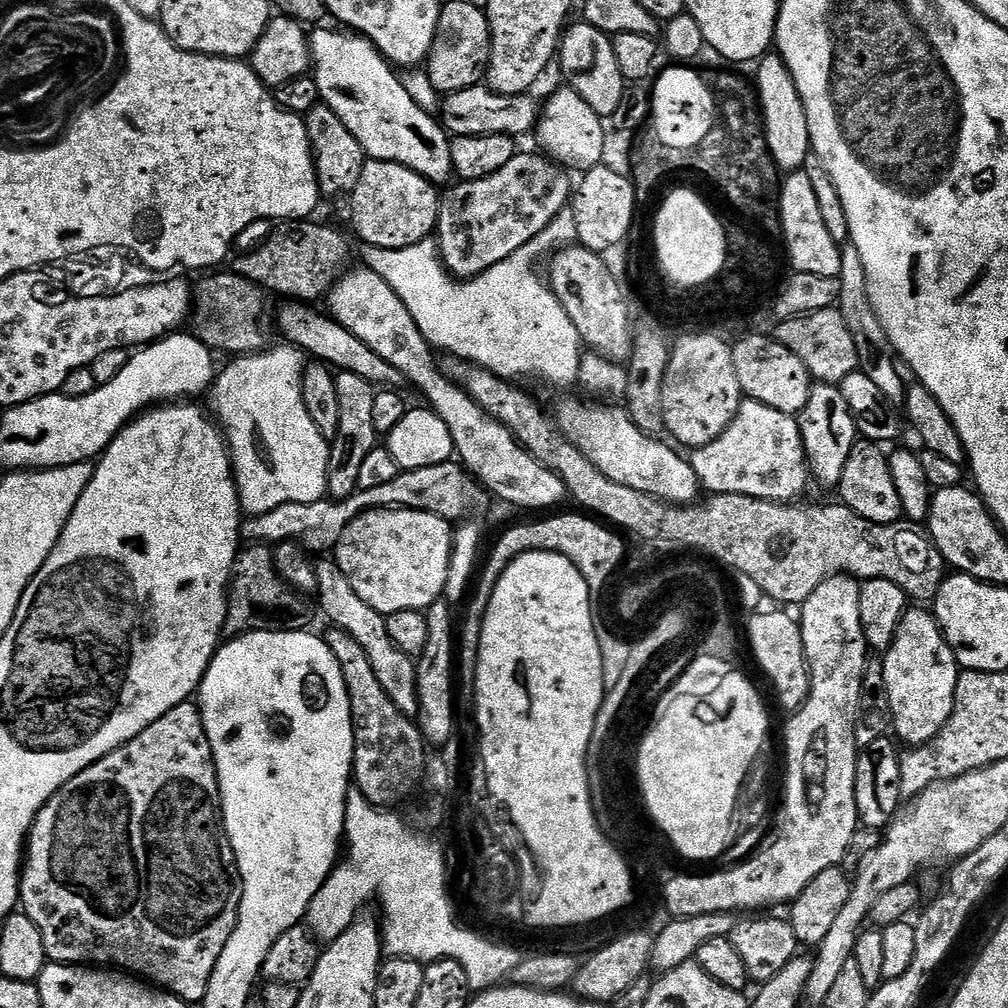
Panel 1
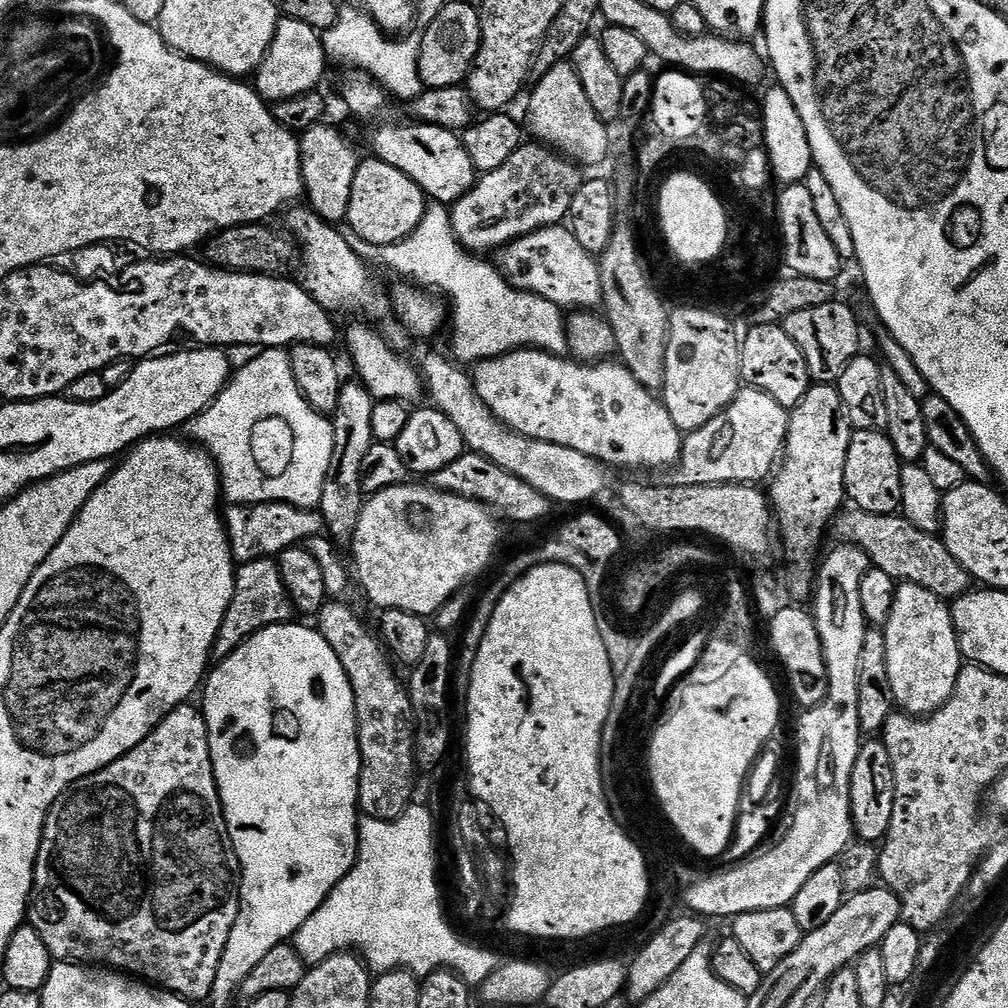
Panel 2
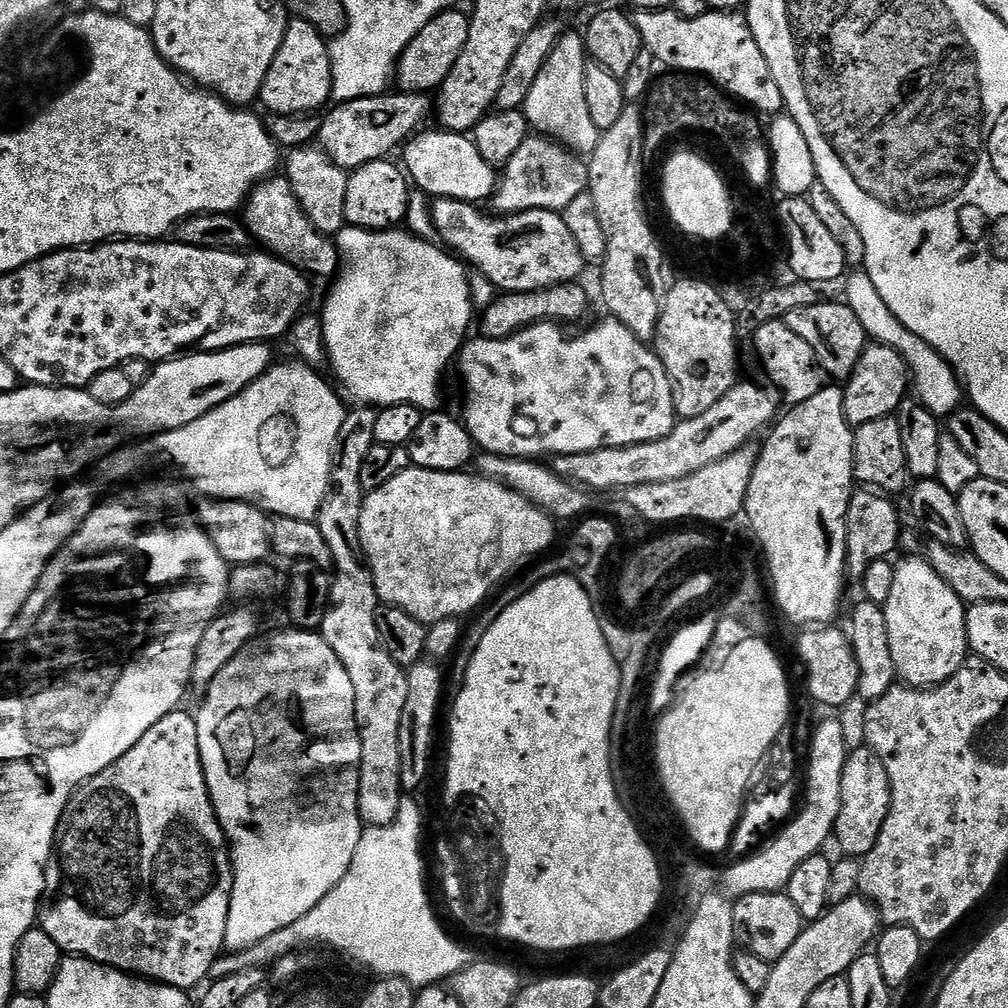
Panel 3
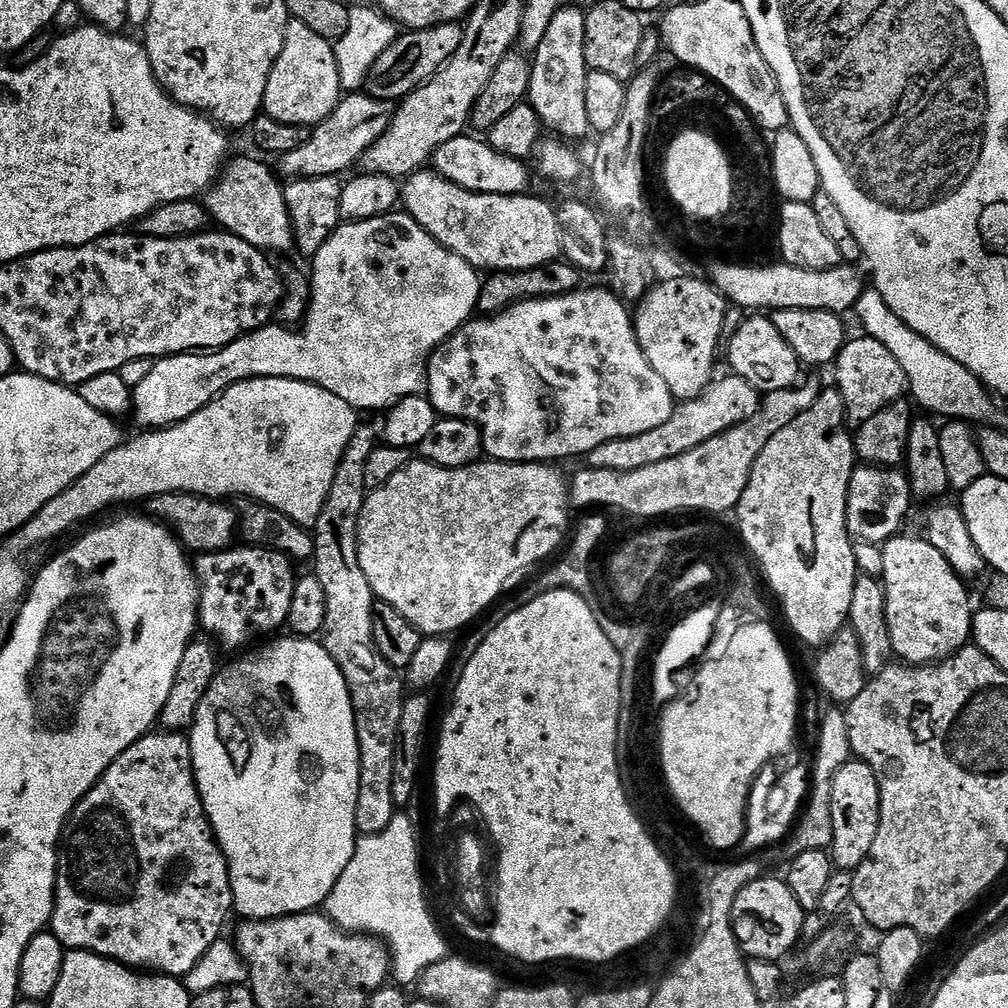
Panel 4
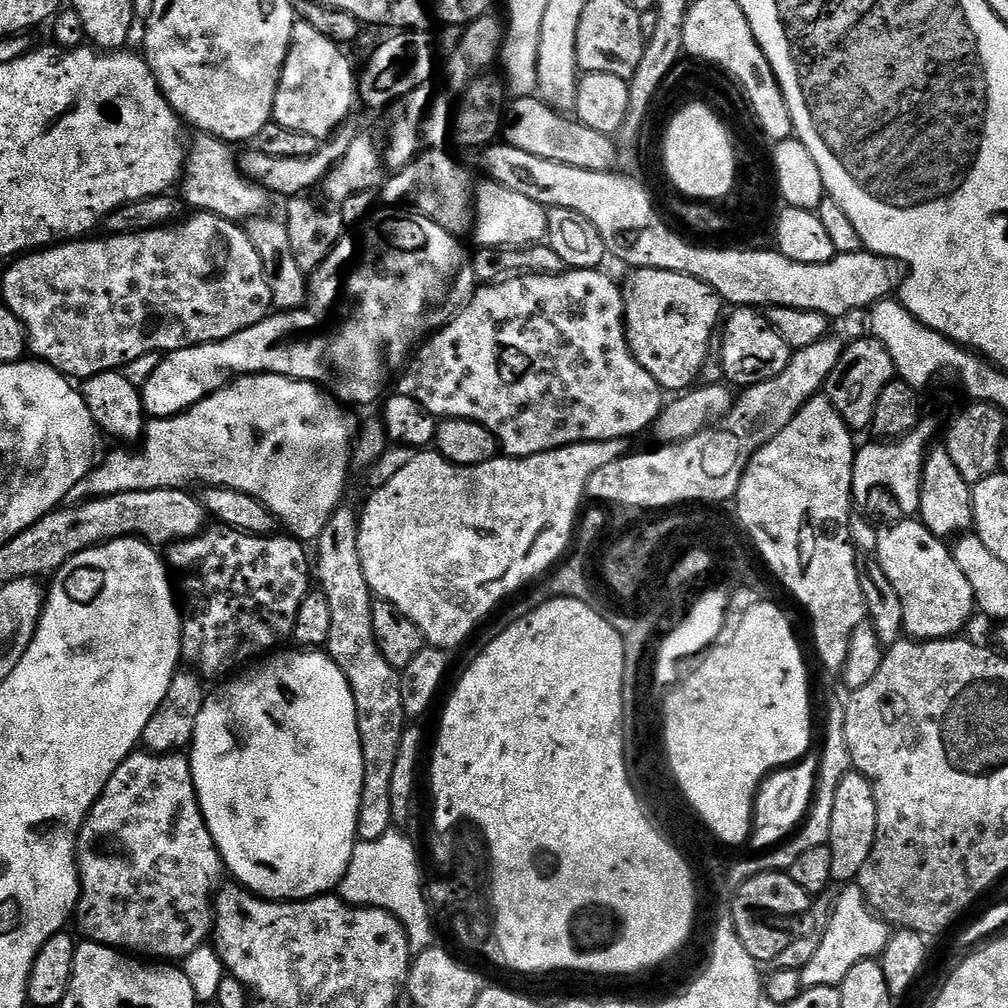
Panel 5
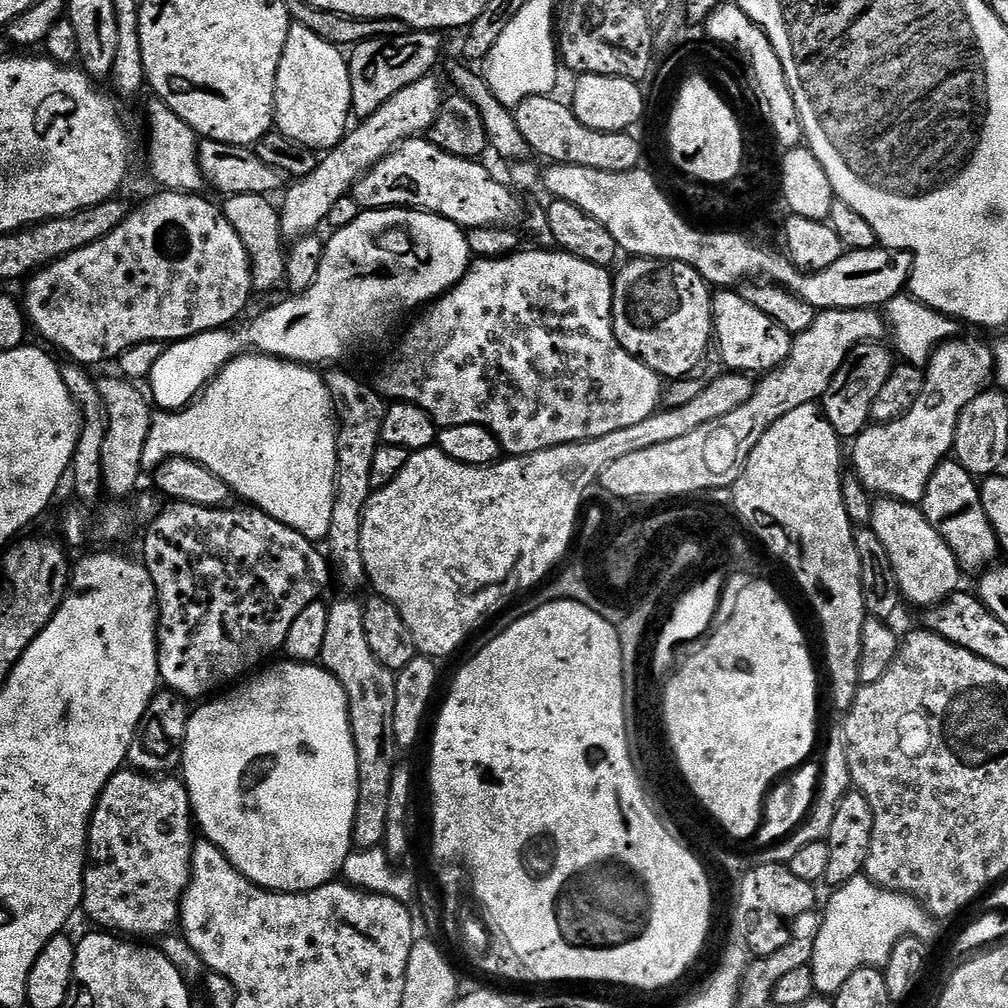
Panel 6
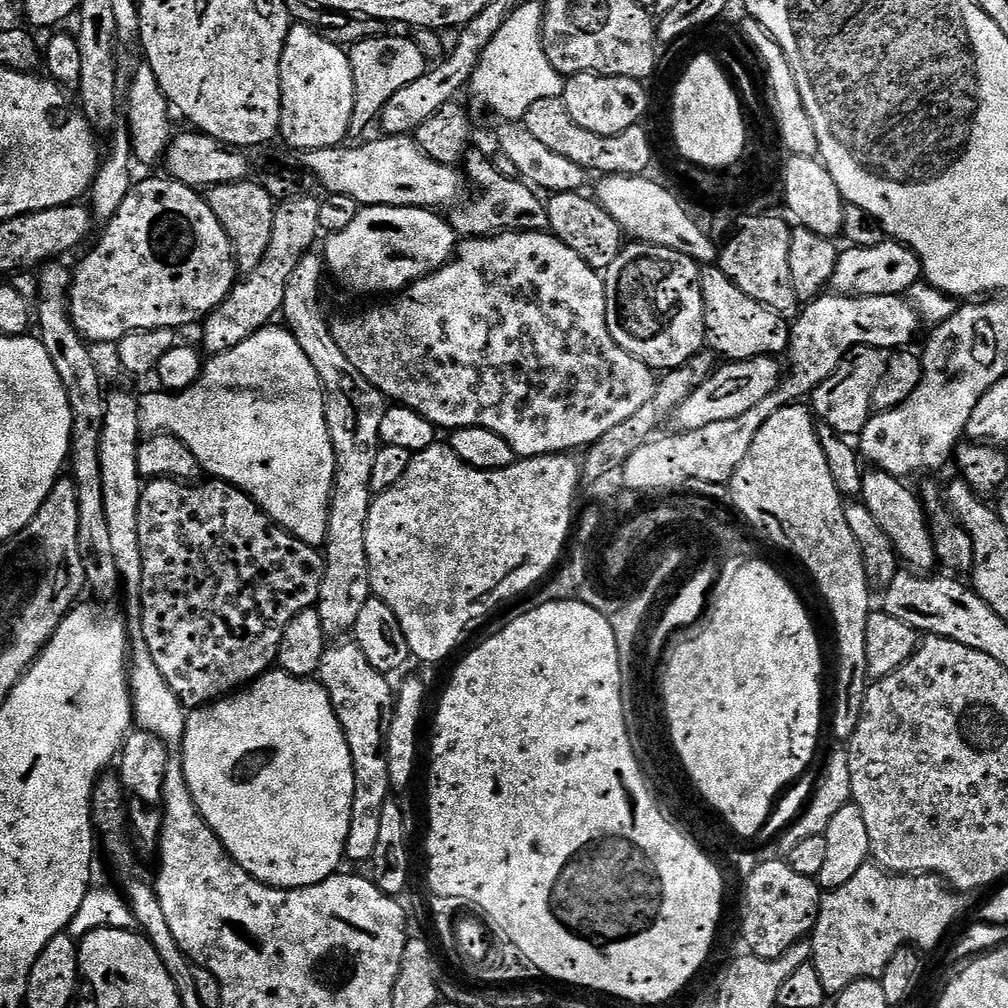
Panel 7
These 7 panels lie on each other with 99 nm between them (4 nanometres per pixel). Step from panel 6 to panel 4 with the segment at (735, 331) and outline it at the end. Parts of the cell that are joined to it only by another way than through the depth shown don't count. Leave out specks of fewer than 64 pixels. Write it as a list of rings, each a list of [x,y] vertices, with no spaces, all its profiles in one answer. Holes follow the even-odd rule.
[[[752,314],[744,318],[738,326],[738,332],[727,341],[728,364],[735,375],[746,378],[750,386],[754,386],[761,394],[767,394],[774,390],[786,390],[795,388],[801,383],[800,371],[802,365],[800,359],[790,350],[790,342],[778,334],[774,322],[767,315]]]

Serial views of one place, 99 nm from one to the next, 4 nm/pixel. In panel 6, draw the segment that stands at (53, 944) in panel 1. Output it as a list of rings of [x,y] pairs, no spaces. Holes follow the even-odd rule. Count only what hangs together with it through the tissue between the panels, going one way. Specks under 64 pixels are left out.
[[[121,770],[106,782],[100,797],[96,799],[96,808],[92,811],[92,818],[88,822],[88,862],[84,866],[84,899],[82,912],[85,912],[93,920],[95,927],[107,930],[112,934],[123,934],[128,938],[144,938],[140,936],[157,936],[163,938],[173,931],[180,923],[180,900],[188,888],[192,877],[192,845],[194,843],[194,813],[192,803],[188,797],[188,787],[183,779],[173,778],[164,774],[145,774],[135,770]]]

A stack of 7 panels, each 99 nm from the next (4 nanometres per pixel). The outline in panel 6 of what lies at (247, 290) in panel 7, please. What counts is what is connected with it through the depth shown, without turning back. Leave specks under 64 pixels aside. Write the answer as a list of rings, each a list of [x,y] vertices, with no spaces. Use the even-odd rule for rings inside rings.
[[[424,74],[413,79],[416,81],[405,88],[397,87],[397,92],[393,96],[391,93],[373,116],[363,117],[357,128],[355,125],[344,135],[339,146],[327,149],[319,157],[314,171],[287,185],[283,193],[284,201],[279,201],[278,204],[280,229],[285,241],[295,242],[303,236],[313,235],[317,231],[316,227],[327,221],[330,210],[338,203],[338,198],[351,193],[356,181],[362,179],[373,166],[382,162],[382,158],[399,148],[405,140],[420,138],[427,133],[434,118],[438,118],[446,99],[446,92],[440,89],[440,84],[434,77],[432,74]]]

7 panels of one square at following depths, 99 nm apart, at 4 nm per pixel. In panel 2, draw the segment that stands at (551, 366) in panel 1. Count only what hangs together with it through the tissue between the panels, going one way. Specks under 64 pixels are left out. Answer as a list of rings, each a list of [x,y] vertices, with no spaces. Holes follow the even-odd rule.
[[[429,203],[416,229],[396,244],[380,248],[376,244],[367,244],[365,240],[353,239],[351,245],[365,262],[377,260],[382,267],[397,272],[405,281],[447,297],[450,301],[450,328],[452,324],[451,355],[457,361],[465,360],[460,362],[472,366],[481,360],[505,356],[518,348],[539,348],[542,352],[553,354],[568,353],[578,362],[591,364],[617,353],[617,338],[607,319],[590,310],[576,310],[567,315],[564,333],[565,313],[557,304],[514,287],[491,263],[483,264],[480,261],[483,259],[469,255],[453,236],[451,223],[440,224],[440,212],[441,205]]]

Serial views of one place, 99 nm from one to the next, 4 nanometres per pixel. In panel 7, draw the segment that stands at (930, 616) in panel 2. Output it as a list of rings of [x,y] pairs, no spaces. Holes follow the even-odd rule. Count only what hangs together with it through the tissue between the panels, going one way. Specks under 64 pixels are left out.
[[[868,470],[864,473],[859,499],[864,501],[865,506],[870,510],[870,514],[874,514],[878,526],[882,526],[882,530],[886,530],[890,542],[894,542],[897,557],[909,569],[921,574],[928,574],[935,569],[932,567],[938,564],[936,546],[932,541],[930,521],[919,495],[915,491],[911,492],[904,484],[907,483],[901,477],[892,476],[889,472]]]

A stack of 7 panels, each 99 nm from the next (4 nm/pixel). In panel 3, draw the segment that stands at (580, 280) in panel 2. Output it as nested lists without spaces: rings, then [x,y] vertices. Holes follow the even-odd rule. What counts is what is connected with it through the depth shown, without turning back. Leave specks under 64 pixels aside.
[[[445,196],[433,199],[430,207],[435,235],[440,235],[457,257],[480,268],[494,287],[501,288],[501,293],[542,291],[581,279],[586,261],[578,250],[578,242],[570,238],[570,230],[560,212],[531,208],[525,212],[487,216],[480,209],[483,207],[475,203]]]

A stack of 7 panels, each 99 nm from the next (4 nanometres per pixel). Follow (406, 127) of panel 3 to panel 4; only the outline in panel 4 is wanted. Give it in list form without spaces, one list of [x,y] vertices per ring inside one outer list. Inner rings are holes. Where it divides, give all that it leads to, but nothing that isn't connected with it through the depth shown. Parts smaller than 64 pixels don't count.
[[[348,94],[341,99],[340,105],[321,124],[312,128],[312,137],[298,150],[279,157],[278,172],[288,180],[298,180],[301,176],[339,177],[340,172],[351,173],[359,165],[360,159],[386,134],[394,115],[394,104],[391,100],[379,100],[367,94]]]

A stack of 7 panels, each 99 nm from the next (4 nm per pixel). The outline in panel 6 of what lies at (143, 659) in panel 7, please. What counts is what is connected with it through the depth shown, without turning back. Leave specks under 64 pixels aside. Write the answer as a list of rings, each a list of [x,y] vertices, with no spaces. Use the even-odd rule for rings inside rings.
[[[116,374],[106,377],[104,381],[101,379],[96,386],[104,403],[106,422],[106,438],[102,442],[102,478],[107,495],[130,495],[135,490],[136,483],[140,480],[140,472],[144,468],[142,450],[146,450],[148,425],[152,423],[154,412],[145,393],[143,396],[136,388],[139,387],[135,383]]]

